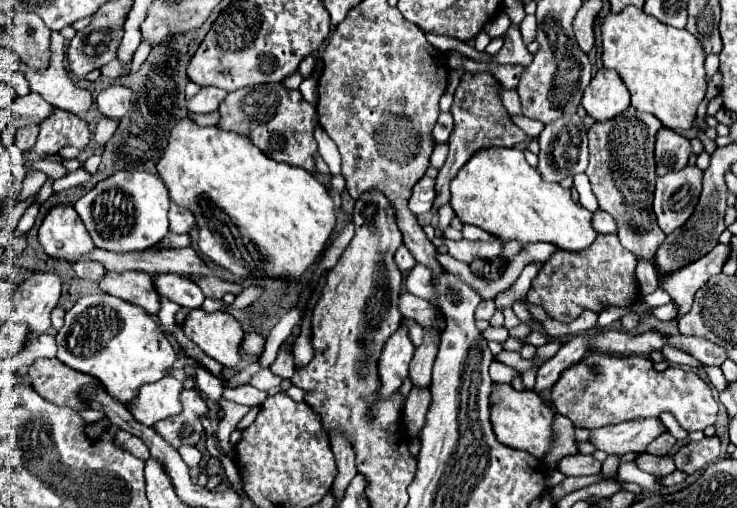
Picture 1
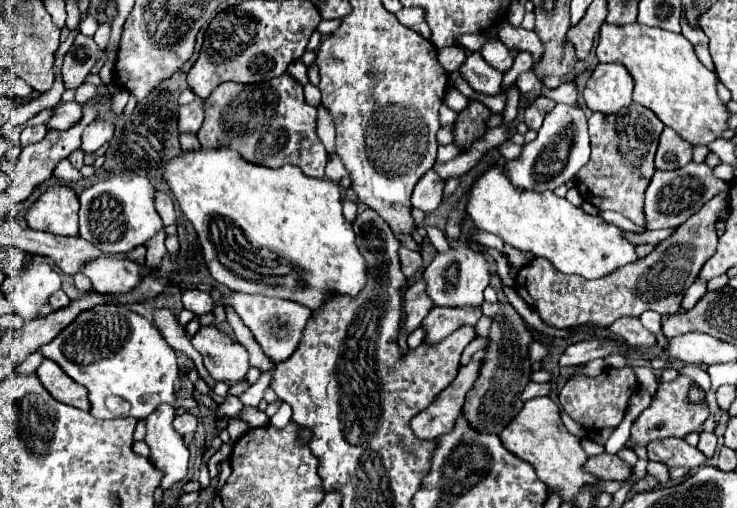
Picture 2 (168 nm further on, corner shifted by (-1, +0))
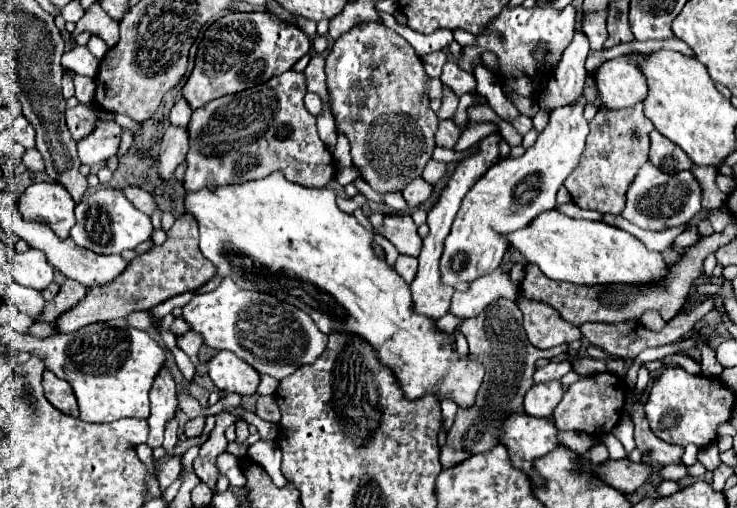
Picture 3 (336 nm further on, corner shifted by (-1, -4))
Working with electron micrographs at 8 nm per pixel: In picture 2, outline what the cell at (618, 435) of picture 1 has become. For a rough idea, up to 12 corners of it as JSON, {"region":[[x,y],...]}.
{"region":[[694,380],[658,382],[628,448],[702,432],[708,404],[688,398]]}

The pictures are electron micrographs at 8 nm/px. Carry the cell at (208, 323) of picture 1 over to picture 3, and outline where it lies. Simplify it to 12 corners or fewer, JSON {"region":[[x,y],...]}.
{"region":[[234,352],[206,362],[208,376],[222,392],[250,396],[260,374]]}

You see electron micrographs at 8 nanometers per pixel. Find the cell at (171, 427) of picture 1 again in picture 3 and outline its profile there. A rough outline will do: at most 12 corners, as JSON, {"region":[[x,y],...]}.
{"region":[[192,418],[184,426],[188,438],[200,436],[204,418]]}

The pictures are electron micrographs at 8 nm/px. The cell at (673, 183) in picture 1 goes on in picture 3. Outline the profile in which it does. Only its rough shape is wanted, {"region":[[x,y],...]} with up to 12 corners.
{"region":[[650,162],[628,188],[622,216],[664,232],[702,210],[690,170]]}

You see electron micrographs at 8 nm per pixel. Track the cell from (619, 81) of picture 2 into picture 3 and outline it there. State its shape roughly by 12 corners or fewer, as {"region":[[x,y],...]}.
{"region":[[624,56],[604,62],[594,88],[604,108],[644,100],[646,78]]}

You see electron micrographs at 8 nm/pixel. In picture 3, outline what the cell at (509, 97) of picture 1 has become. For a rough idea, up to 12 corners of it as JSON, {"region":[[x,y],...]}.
{"region":[[454,60],[442,68],[440,80],[458,96],[476,90],[472,72],[456,68]]}

